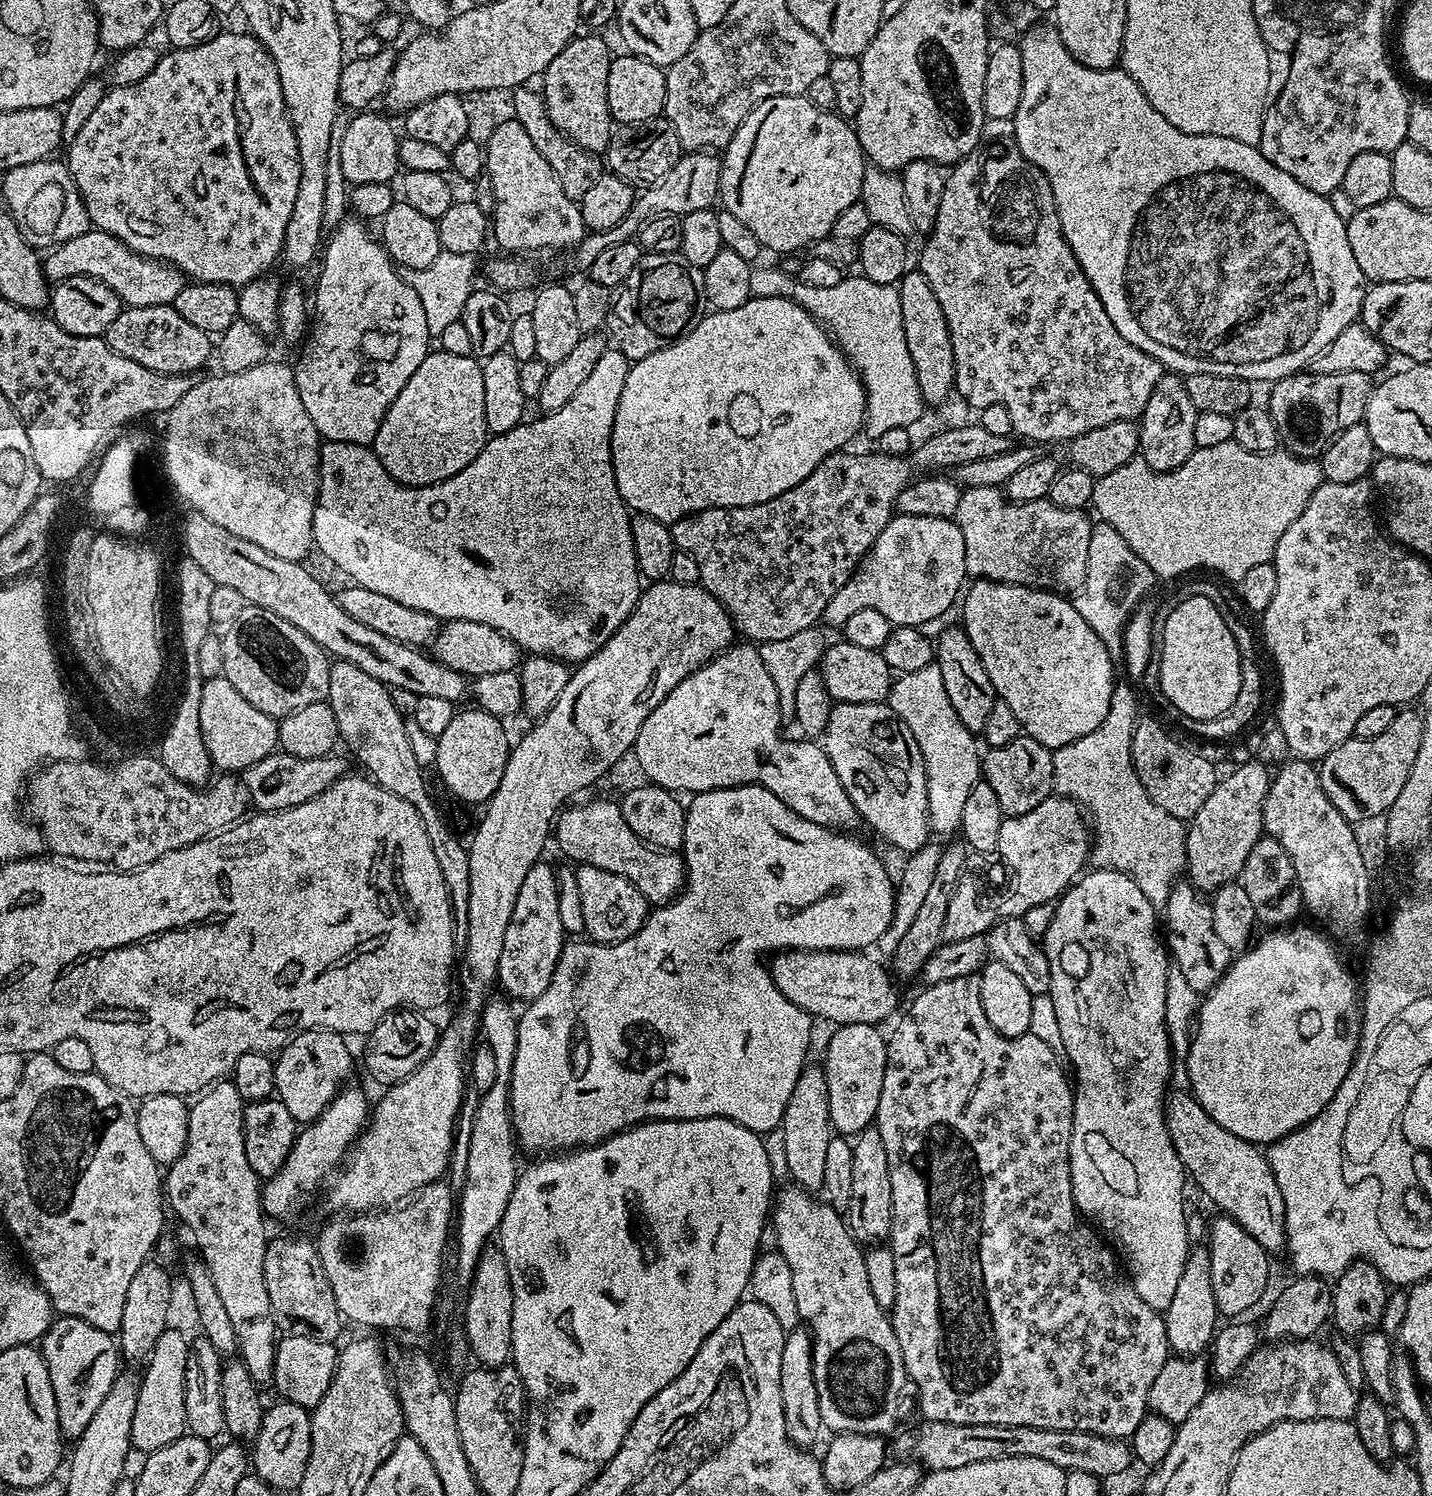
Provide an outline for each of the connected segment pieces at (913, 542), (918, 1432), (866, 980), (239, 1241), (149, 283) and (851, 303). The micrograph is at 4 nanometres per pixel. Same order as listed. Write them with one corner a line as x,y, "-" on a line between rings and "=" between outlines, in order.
896,514
883,528
856,572
830,598
821,623
827,629
840,630
855,611
870,609
885,615
895,627
921,627
943,617
955,598
957,601
967,576
965,538
953,519
=
921,1421
920,1425
916,1428
904,1432
897,1433
892,1440
892,1454
895,1459
902,1462
913,1462
930,1469
933,1472
940,1472
945,1468
946,1470
958,1470
958,1466
970,1466
974,1462
990,1462
994,1458
1042,1458
1042,1462
1050,1462
1054,1466
1058,1466
1066,1473
1073,1472
1074,1470
1083,1470
1085,1474
1094,1474
1101,1478
1107,1478
1107,1476
1120,1476
1127,1470
1131,1464
1134,1464
1134,1457
1132,1455
1132,1445
1127,1439
1115,1440
1114,1438
1106,1438
1105,1436
1099,1436
1098,1434
1090,1434
1089,1432
1083,1432
1082,1430
1042,1430
1038,1426
998,1426
997,1424
951,1424
950,1422
934,1422
=
785,950
775,953
770,960
772,982
784,995
793,1009
801,1008
812,1016
821,1016
829,1020
832,1026
841,1024
883,1025
883,1020
896,1008
896,988
892,985
893,977
889,969
884,968
868,954
858,952
818,952
815,950
=
225,1078
216,1081
210,1088
205,1088
191,1101
188,1109
188,1133
186,1134
186,1146
182,1150
182,1154
174,1163
167,1165
166,1168
166,1204
172,1212
192,1231
192,1236
196,1239
195,1251
204,1259
206,1266
210,1270
210,1278
214,1278
214,1286
218,1289
218,1294
222,1298
225,1309
230,1317
230,1322
234,1326
234,1338
236,1339
236,1347
238,1349
238,1358
246,1366
246,1370
250,1370
250,1378
254,1378
254,1382
261,1386
272,1384
272,1371
274,1370
274,1358
276,1357
276,1346
278,1343
278,1329
276,1320
272,1317
270,1310
270,1294
266,1294
266,1282
264,1281
264,1271
262,1270
262,1262
264,1255
268,1249
269,1233
264,1233
264,1223
266,1217
264,1215
264,1201
262,1199
262,1180
261,1177
254,1174
254,1169
250,1167
250,1162
246,1158
246,1142
244,1141
244,1109
246,1101
238,1094
238,1090
233,1086
231,1079
=
89,230
86,234
78,234
78,238
70,238
70,242
62,242
43,257
42,263
44,275
49,281
89,276
110,286
110,290
118,294
121,305
130,308
175,305
178,294
186,283
184,273
173,264
138,254
118,238
99,230
=
753,267
750,274
750,290
753,297
777,296
802,306
827,329
836,345
840,347
840,351
848,357
848,363
859,372
860,380
864,383
864,391
868,393
868,411
864,417
863,427
865,433
869,432
872,438
877,438
886,433
886,430
899,427
911,429
912,424
919,422
920,415
926,411
926,405
918,390
918,374
915,373
914,362
911,361
910,351
906,346
899,290
896,286
870,282
870,278
859,274
845,275
838,282
838,286
810,286
801,282
795,275
787,276
780,268
759,267

